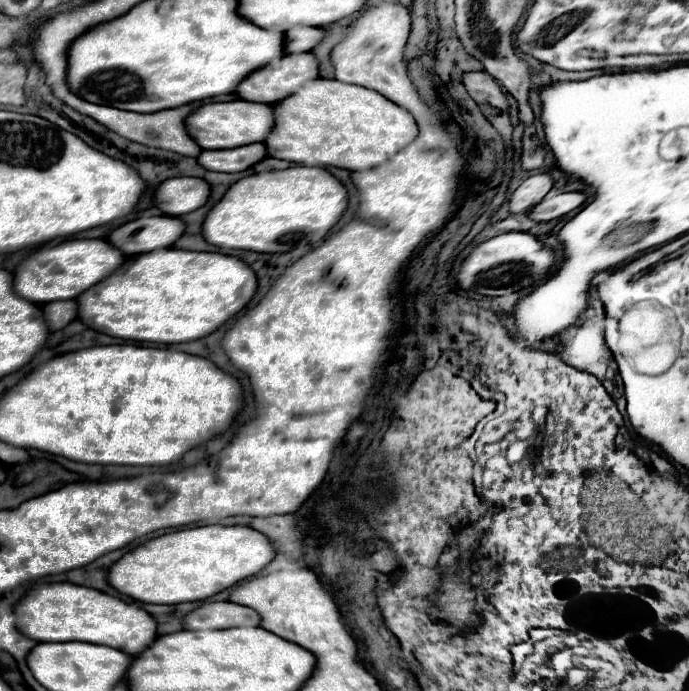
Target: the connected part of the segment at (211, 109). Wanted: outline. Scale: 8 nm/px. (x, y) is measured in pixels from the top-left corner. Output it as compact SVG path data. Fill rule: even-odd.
M245 100L209 102L199 106L199 110L191 112L191 116L187 116L185 128L191 140L195 140L203 150L237 148L253 142L263 142L269 130L273 128L273 112L269 104L255 104Z

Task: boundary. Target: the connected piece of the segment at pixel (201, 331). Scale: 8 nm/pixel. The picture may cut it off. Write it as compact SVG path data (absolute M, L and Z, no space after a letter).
M163 248L163 252L127 258L107 280L83 292L75 302L79 304L79 320L97 332L135 342L179 344L215 332L247 306L255 290L255 272L235 256Z

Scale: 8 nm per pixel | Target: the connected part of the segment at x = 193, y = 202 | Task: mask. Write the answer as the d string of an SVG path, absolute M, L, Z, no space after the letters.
M169 178L155 190L155 206L167 216L183 216L201 208L209 198L209 184L201 178Z

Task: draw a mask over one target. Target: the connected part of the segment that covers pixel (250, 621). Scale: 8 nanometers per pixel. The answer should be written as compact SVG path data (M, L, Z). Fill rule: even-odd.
M209 602L183 618L183 628L187 630L219 630L233 626L259 626L259 614L233 602Z

